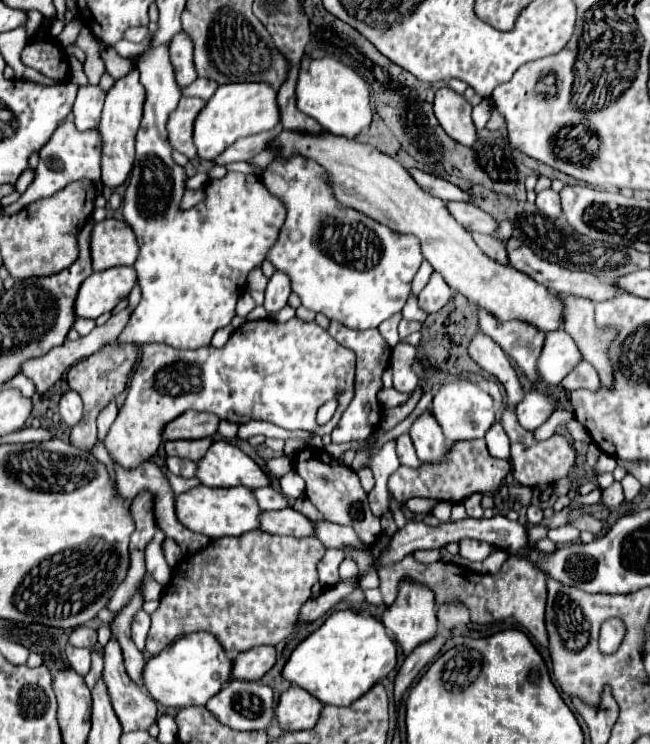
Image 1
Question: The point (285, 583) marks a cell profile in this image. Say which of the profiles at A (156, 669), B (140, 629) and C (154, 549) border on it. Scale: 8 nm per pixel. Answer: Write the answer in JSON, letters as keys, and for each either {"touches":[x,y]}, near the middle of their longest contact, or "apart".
{"A":{"touches":[193,632]},"B":{"touches":[147,632]},"C":{"touches":[170,578]}}

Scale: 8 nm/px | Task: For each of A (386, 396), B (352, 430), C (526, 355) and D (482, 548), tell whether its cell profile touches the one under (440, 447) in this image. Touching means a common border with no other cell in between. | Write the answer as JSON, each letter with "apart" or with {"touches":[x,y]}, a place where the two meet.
{"A":"apart","B":"apart","C":"apart","D":"apart"}

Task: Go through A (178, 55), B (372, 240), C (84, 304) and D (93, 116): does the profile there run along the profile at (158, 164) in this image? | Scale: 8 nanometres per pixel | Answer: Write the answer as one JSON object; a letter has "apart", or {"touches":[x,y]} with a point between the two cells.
{"A":{"touches":[173,67]},"B":{"touches":[283,207]},"C":{"touches":[136,273]},"D":"apart"}

